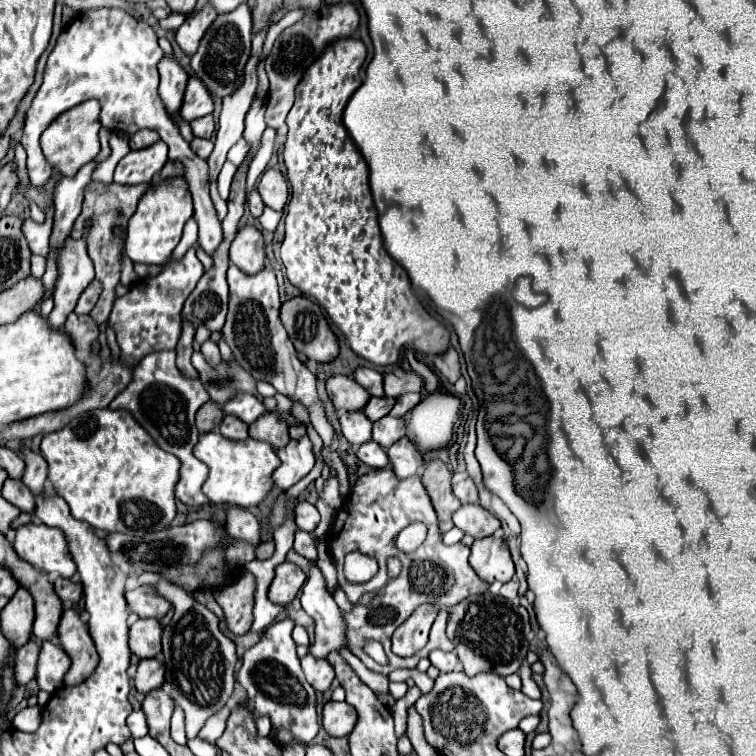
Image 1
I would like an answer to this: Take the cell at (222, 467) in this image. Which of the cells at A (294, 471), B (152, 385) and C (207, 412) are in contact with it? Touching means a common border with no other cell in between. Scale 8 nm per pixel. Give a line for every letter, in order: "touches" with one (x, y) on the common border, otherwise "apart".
A: touches (276, 468)
B: touches (206, 465)
C: touches (209, 431)

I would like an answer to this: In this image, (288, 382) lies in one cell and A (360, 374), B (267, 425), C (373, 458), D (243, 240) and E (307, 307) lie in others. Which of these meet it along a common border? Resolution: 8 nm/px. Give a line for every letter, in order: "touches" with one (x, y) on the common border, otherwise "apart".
A: apart
B: apart
C: apart
D: touches (256, 272)
E: touches (286, 332)

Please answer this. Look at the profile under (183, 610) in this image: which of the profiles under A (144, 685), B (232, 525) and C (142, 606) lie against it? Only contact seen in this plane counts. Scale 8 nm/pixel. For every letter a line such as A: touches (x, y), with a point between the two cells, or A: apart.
A: touches (164, 670)
B: apart
C: touches (162, 596)

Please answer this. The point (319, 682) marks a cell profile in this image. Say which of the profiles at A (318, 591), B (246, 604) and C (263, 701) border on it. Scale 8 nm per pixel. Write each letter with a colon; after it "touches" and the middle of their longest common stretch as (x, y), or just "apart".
A: touches (316, 656)
B: apart
C: touches (305, 677)

